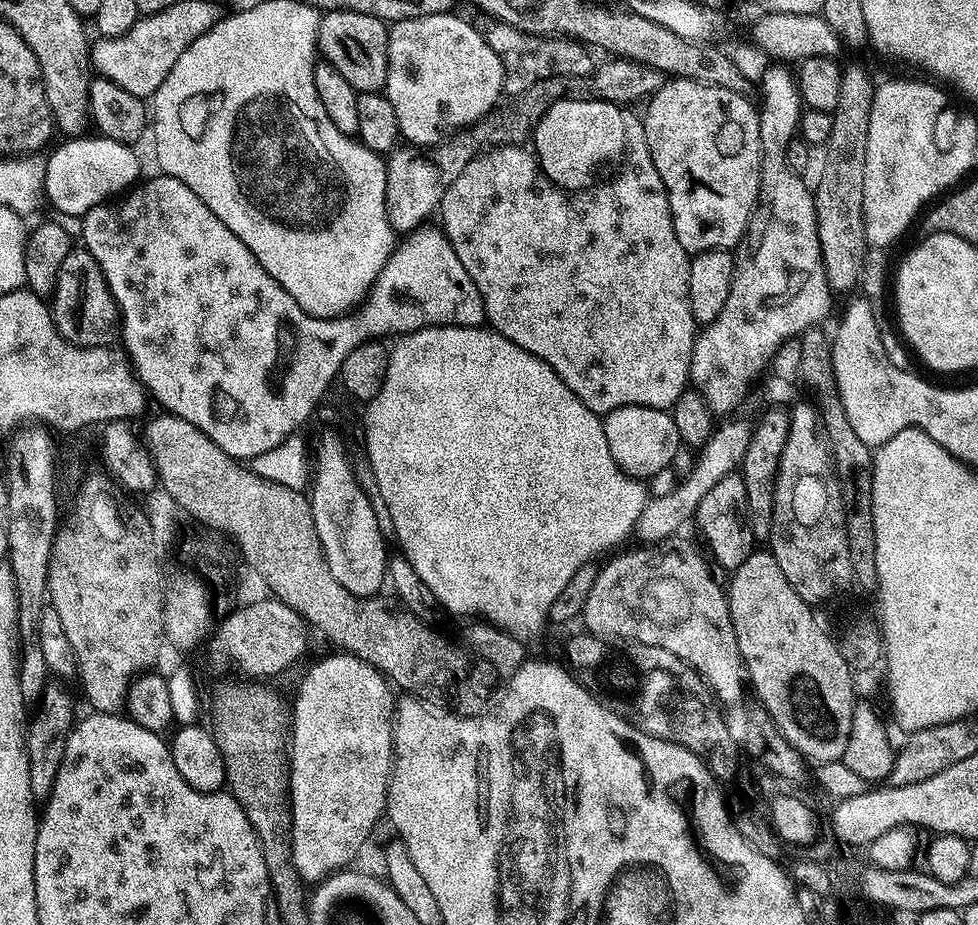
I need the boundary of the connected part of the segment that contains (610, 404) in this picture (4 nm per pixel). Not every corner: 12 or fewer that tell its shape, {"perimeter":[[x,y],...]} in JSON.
{"perimeter":[[644,129],[586,214],[514,151],[438,209],[487,323],[590,410],[671,409],[698,325]]}

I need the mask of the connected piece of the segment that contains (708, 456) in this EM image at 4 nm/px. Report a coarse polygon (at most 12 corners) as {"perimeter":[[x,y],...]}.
{"perimeter":[[753,425],[713,427],[690,474],[652,496],[636,526],[645,541],[667,540],[695,517],[698,502],[733,475]]}

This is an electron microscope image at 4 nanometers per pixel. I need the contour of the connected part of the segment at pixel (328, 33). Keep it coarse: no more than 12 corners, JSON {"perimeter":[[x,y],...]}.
{"perimeter":[[325,11],[319,55],[357,93],[388,77],[388,29],[370,14]]}

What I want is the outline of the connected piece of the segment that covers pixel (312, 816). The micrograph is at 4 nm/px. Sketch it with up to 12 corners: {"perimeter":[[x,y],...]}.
{"perimeter":[[337,651],[290,708],[293,862],[344,870],[388,806],[393,685]]}

